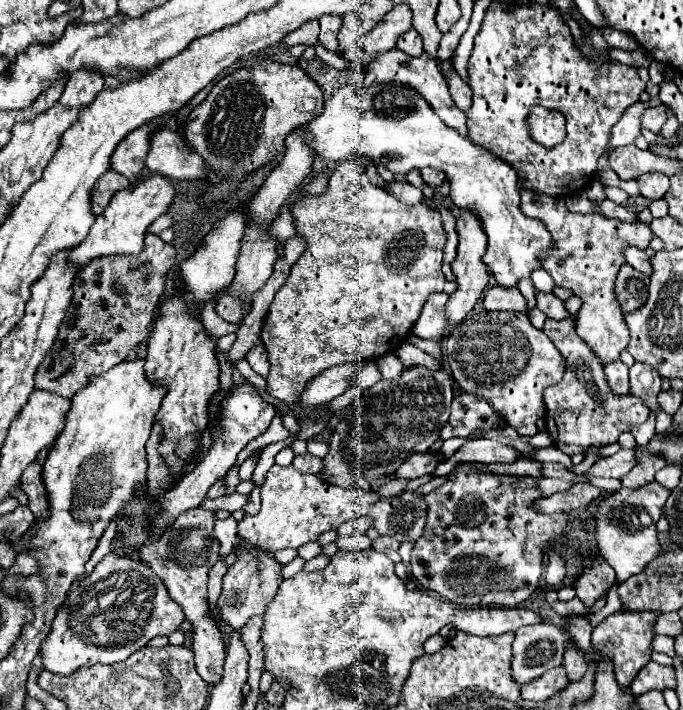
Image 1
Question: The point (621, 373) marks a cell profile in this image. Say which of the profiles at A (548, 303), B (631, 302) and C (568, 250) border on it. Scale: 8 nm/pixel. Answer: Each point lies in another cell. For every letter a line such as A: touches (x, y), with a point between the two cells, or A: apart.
A: apart
B: apart
C: touches (611, 361)

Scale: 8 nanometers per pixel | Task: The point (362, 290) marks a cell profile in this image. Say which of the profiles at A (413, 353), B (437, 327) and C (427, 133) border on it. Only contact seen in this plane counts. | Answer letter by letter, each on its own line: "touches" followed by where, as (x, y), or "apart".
A: touches (399, 345)
B: touches (422, 308)
C: touches (353, 159)

